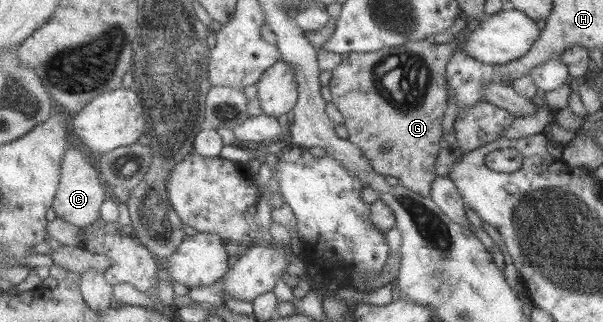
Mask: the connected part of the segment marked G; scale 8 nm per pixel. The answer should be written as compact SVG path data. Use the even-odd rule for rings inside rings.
M458 33L453 41L442 44L430 39L413 40L374 52L348 53L348 57L330 74L330 103L343 116L343 125L348 131L347 141L360 149L376 173L397 178L398 184L423 197L429 196L431 182L436 178L433 164L442 134L440 121L447 104L444 69L462 39L464 37Z

